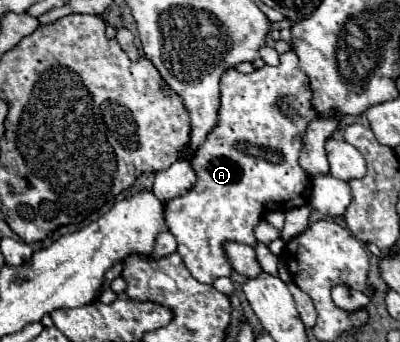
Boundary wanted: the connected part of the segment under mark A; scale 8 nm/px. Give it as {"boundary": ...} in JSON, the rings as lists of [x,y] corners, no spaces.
{"boundary":[[[290,50],[280,56],[278,66],[264,66],[252,74],[242,74],[232,68],[222,76],[220,92],[222,104],[218,112],[218,124],[206,136],[198,154],[190,160],[198,182],[184,196],[168,200],[164,206],[166,224],[178,242],[178,254],[192,276],[204,284],[212,284],[216,278],[230,276],[234,272],[230,260],[226,260],[226,242],[242,242],[254,248],[258,244],[254,226],[260,224],[270,210],[288,212],[290,208],[308,204],[312,188],[312,180],[298,164],[298,156],[306,126],[318,114],[312,110],[310,86],[306,74],[298,66],[296,54]]]}

